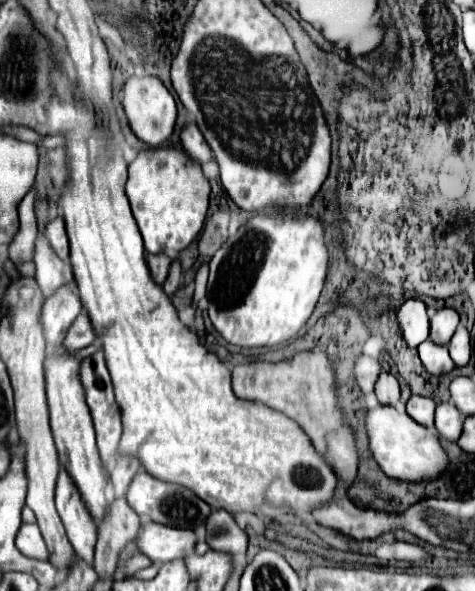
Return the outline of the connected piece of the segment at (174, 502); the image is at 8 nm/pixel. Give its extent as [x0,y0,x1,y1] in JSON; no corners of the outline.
[126,470,210,532]

